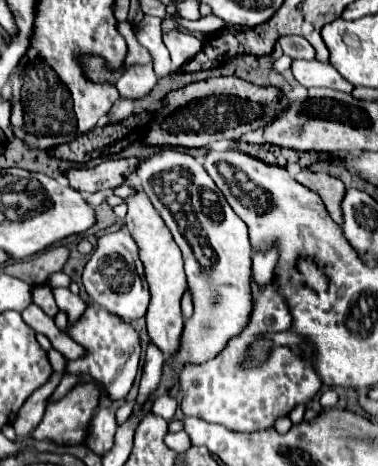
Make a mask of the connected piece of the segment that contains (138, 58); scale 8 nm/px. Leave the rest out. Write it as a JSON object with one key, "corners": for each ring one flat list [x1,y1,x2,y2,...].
{"corners":[[120,22,118,24,118,30,122,30,126,42,128,42,128,56,126,56,126,64,122,70,126,70,128,64,138,64,138,62,152,62,152,56,148,54,146,48,142,48,132,32,132,26,128,22]]}

